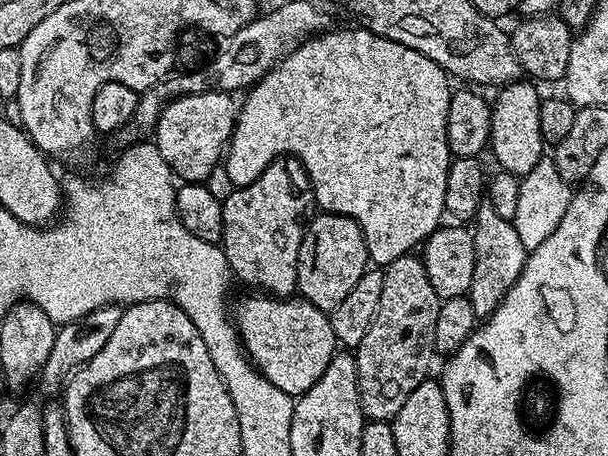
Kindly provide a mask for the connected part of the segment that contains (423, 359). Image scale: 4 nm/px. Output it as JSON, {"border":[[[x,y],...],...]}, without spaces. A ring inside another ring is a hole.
{"border":[[[417,254],[397,255],[396,261],[385,264],[382,276],[384,290],[380,309],[376,309],[364,341],[353,352],[358,366],[362,414],[370,421],[393,420],[416,385],[431,374],[430,362],[436,359],[436,313],[440,313],[442,304]]]}

